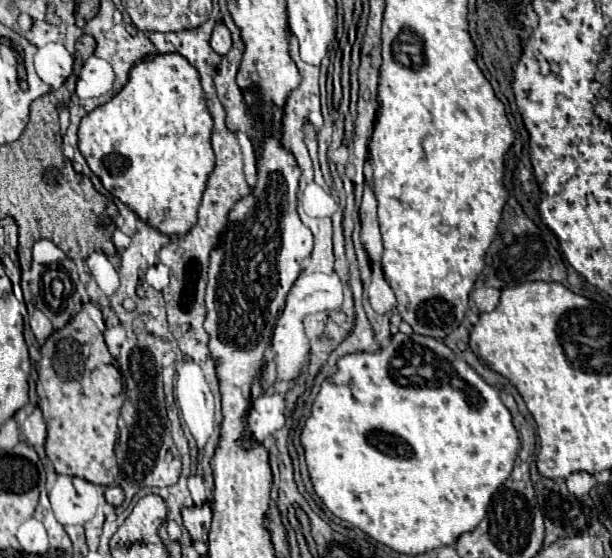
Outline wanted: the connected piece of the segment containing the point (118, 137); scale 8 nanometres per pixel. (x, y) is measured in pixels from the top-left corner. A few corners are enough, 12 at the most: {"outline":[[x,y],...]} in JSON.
{"outline":[[158,54],[82,118],[78,150],[160,234],[214,170],[196,68]]}

